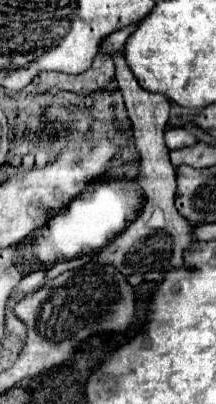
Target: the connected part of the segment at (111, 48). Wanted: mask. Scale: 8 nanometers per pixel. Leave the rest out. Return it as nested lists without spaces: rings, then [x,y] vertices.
[[[135,22],[135,24],[131,24],[131,26],[125,26],[125,28],[113,32],[111,36],[107,36],[105,42],[103,42],[103,50],[105,50],[107,54],[111,54],[111,52],[115,52],[115,50],[121,50],[123,44],[125,44],[125,40],[135,32],[137,26],[139,26],[139,24]]]

